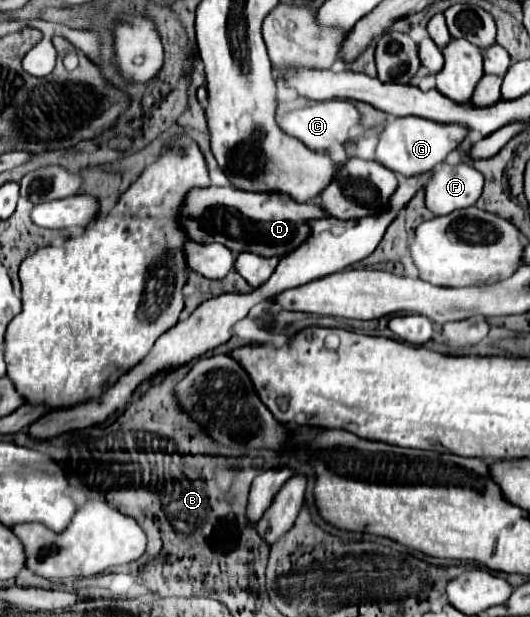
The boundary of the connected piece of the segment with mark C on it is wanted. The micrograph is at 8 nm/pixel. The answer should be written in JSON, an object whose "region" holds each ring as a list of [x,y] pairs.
{"region":[[[325,100],[325,102],[313,102],[311,106],[287,112],[279,116],[277,122],[285,134],[301,140],[309,150],[325,152],[331,144],[335,142],[345,144],[349,140],[349,130],[359,124],[359,112],[347,100]]]}

